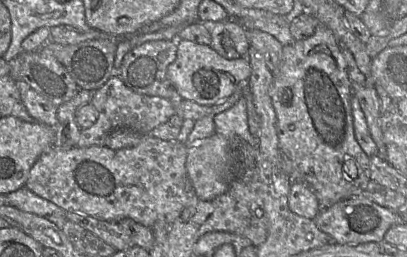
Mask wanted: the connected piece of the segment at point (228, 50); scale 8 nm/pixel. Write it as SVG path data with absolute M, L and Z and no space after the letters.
M227 18L223 21L204 23L211 35L210 47L219 55L227 58L247 57L249 41L246 27L237 19Z

